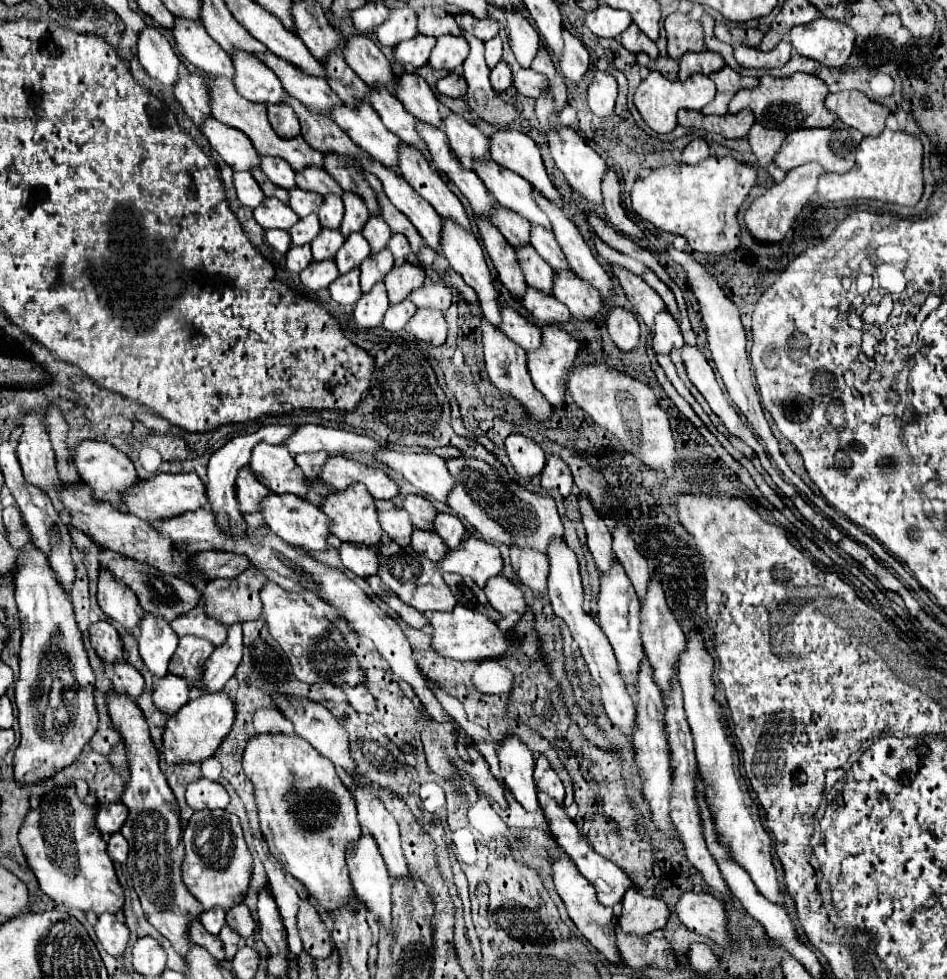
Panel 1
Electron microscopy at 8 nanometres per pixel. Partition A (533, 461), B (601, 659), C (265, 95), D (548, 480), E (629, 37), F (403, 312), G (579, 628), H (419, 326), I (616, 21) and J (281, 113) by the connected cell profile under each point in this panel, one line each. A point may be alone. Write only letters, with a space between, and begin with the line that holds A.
A
B G
C
D
E
F
H
I
J

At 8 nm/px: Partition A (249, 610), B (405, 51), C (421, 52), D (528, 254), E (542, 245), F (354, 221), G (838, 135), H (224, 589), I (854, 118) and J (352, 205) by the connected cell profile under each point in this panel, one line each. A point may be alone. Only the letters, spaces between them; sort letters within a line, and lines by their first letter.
A H
B C
D
E
F J
G
I

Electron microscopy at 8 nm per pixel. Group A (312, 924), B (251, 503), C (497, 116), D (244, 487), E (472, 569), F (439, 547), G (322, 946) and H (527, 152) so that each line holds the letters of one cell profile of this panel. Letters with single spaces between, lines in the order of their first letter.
A G
B D
C
E
F
H

